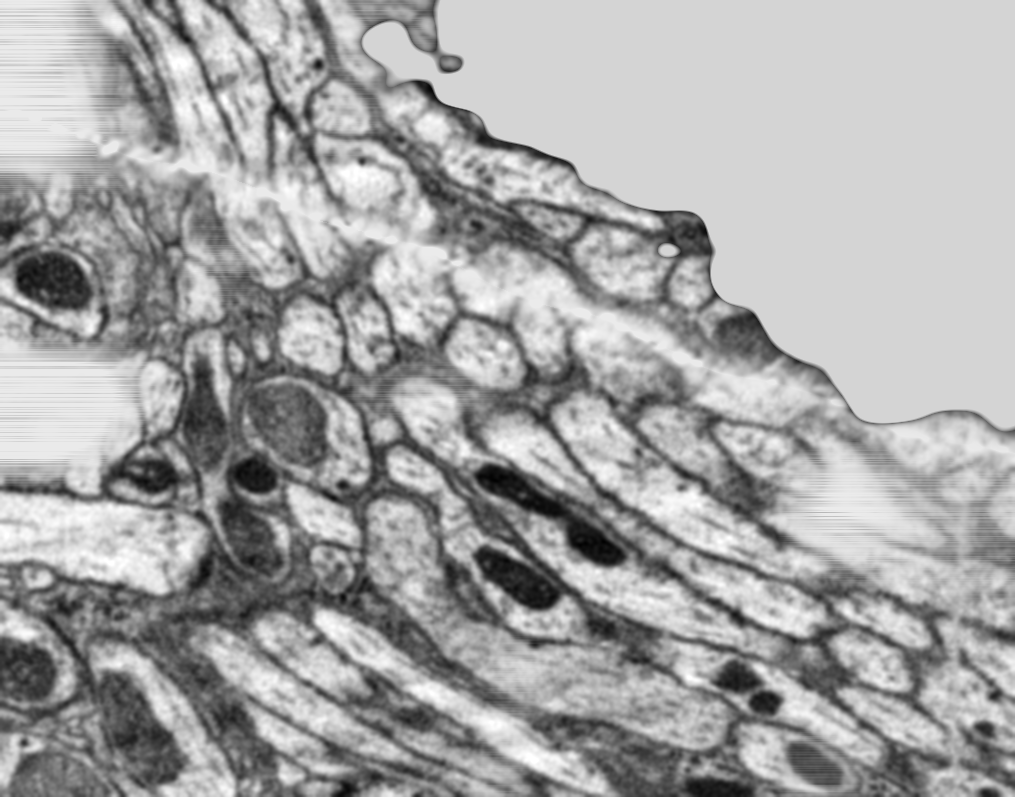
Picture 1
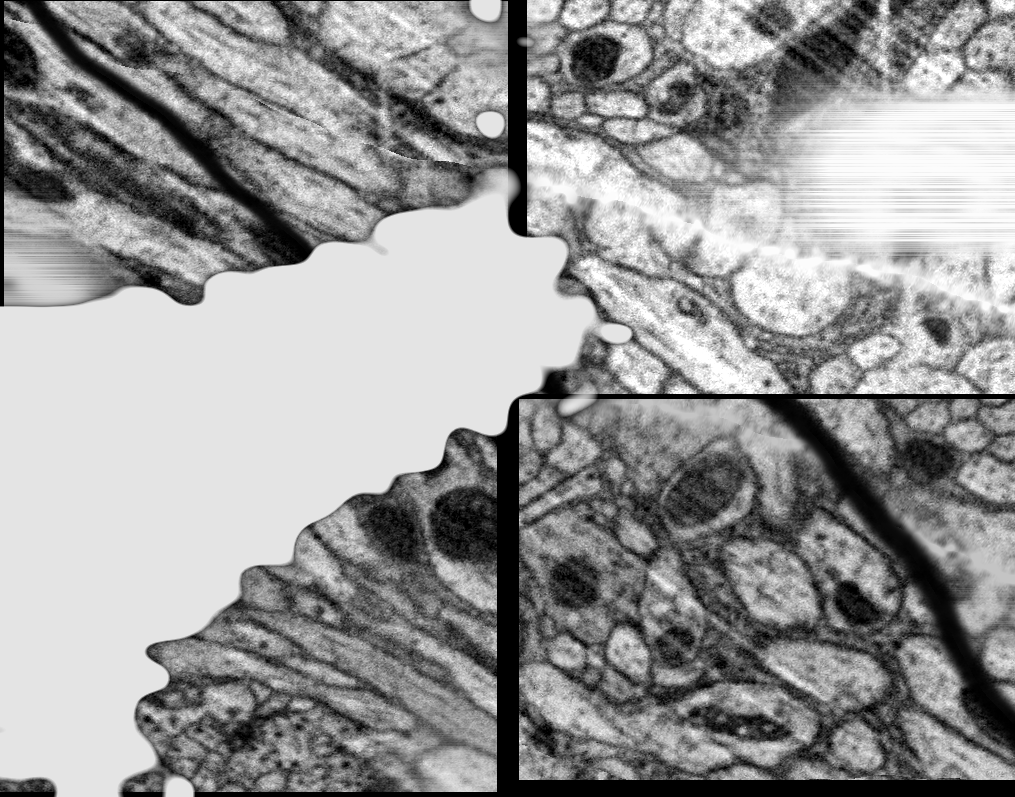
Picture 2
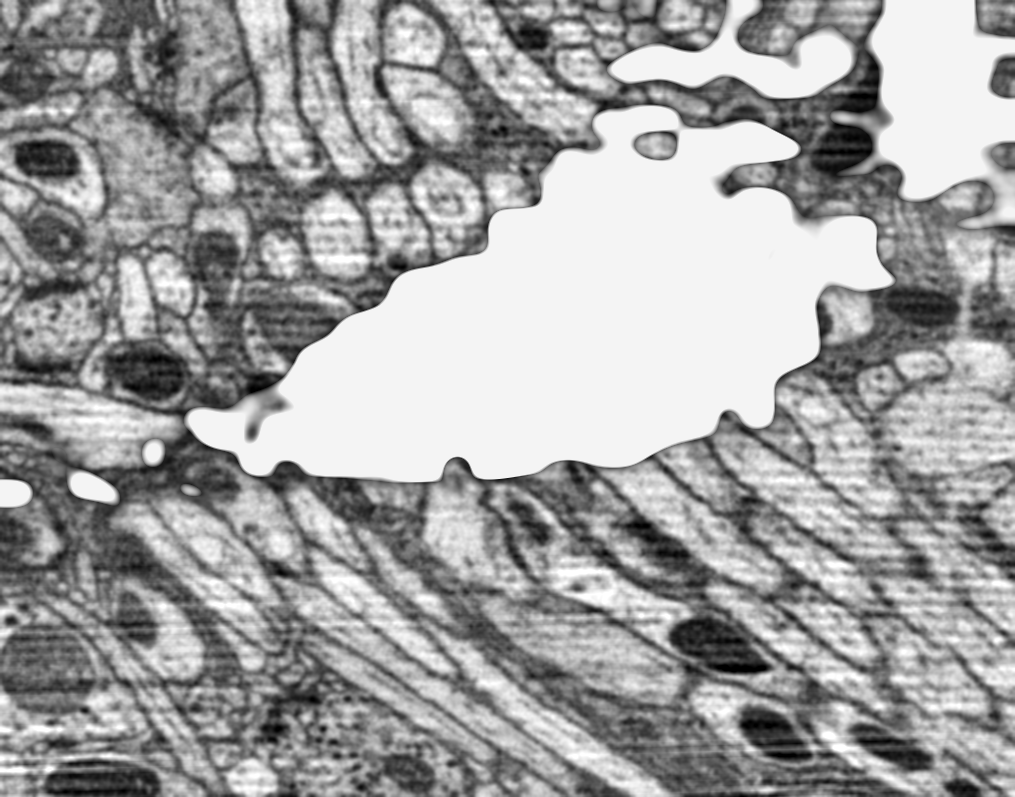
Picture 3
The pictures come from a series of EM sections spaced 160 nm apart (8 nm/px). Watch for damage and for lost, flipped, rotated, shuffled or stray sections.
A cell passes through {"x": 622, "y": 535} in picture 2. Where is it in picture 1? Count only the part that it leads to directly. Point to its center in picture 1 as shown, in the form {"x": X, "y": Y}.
{"x": 200, "y": 298}

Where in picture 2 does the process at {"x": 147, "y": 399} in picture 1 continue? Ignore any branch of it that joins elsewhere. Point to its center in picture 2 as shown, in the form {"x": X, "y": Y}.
{"x": 625, "y": 649}

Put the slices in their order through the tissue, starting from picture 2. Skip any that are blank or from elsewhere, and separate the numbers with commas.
2, 3, 1

